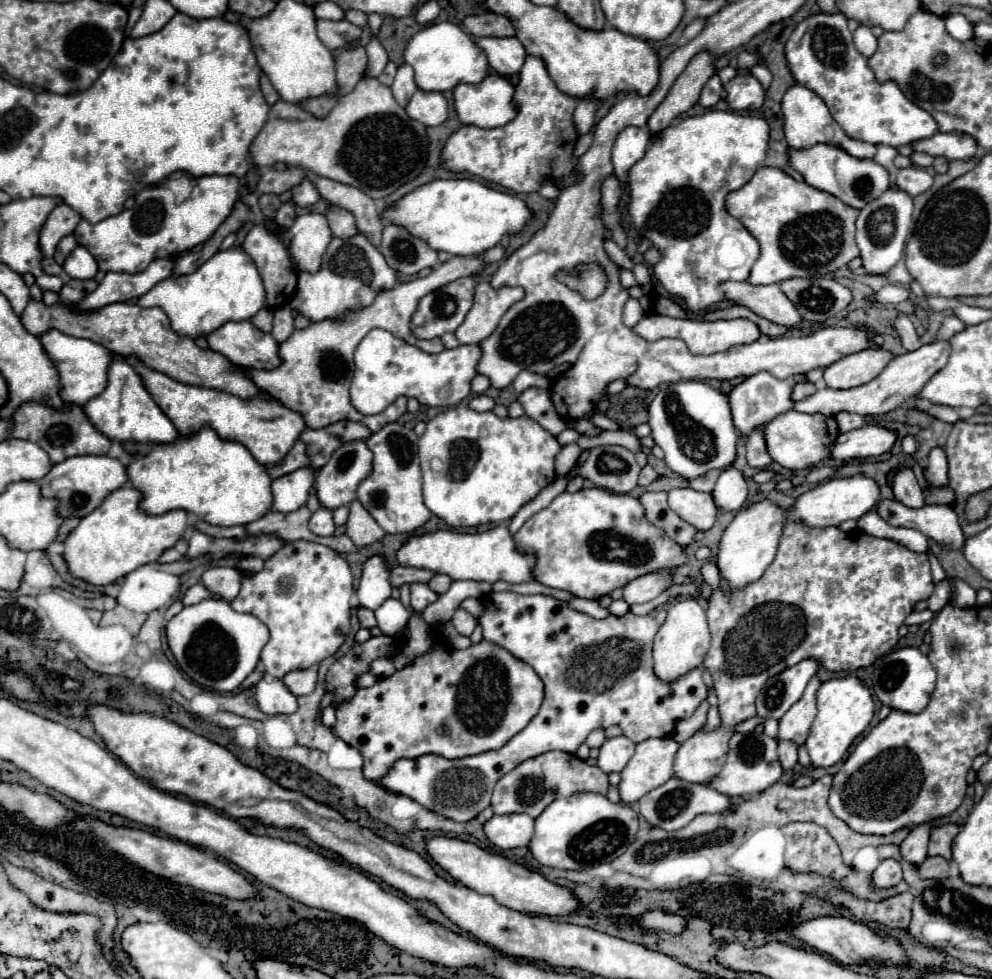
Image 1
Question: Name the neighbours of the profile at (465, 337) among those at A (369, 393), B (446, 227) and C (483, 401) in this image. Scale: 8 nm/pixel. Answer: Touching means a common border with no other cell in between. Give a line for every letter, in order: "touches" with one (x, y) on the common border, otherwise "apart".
A: touches (470, 343)
B: apart
C: apart

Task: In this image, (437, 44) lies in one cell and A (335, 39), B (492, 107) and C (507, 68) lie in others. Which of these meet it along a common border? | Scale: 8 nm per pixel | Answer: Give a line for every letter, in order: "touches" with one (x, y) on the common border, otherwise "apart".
A: apart
B: touches (470, 83)
C: touches (483, 51)

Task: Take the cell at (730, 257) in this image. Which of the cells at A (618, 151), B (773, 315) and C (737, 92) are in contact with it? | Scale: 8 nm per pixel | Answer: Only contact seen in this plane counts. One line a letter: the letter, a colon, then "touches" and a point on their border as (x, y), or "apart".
A: touches (637, 161)
B: touches (729, 280)
C: touches (740, 112)

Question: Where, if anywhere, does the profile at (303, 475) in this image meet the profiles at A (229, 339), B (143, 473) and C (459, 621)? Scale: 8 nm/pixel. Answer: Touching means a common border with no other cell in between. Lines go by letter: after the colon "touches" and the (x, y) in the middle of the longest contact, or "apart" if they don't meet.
A: apart
B: touches (271, 494)
C: apart

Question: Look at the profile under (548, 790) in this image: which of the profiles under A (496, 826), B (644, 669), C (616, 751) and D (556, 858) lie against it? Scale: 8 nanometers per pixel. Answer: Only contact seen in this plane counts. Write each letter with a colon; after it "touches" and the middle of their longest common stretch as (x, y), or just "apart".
A: touches (516, 812)
B: touches (524, 761)
C: touches (601, 770)
D: touches (570, 797)

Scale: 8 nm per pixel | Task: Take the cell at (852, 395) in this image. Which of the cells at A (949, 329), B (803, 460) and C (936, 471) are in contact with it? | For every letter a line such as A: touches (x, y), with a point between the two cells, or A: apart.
A: touches (939, 341)
B: touches (812, 413)
C: apart

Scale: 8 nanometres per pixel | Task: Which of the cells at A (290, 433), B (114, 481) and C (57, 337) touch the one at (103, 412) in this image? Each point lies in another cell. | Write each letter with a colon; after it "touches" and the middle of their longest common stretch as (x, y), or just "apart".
A: touches (149, 393)
B: apart
C: touches (105, 384)

